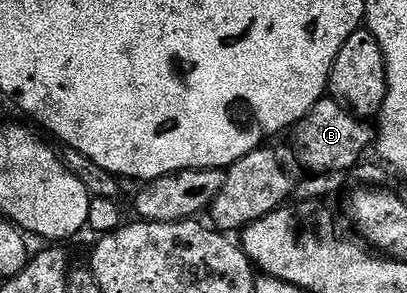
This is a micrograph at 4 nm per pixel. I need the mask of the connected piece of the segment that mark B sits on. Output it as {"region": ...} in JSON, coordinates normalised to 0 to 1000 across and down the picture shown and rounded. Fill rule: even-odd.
{"region":[[[823,334],[786,341],[727,427],[722,461],[737,532],[759,590],[781,601],[862,590],[897,543],[894,515],[919,491],[919,437],[902,406],[872,396]]]}

